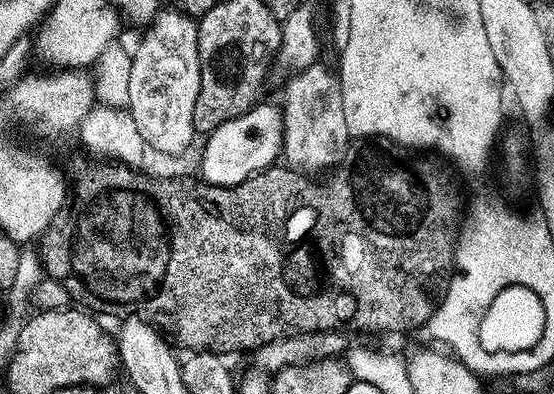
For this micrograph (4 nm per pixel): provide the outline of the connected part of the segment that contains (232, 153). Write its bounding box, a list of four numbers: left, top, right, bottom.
[200,102,284,187]

